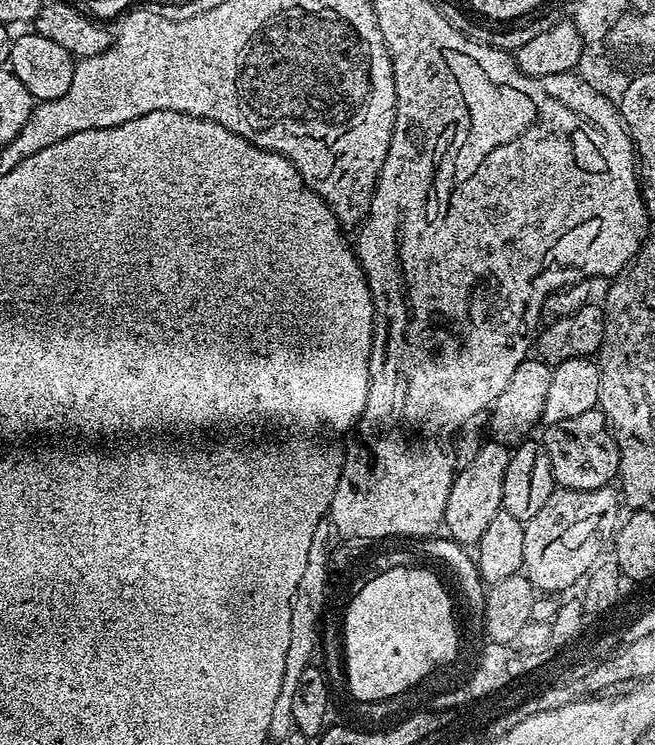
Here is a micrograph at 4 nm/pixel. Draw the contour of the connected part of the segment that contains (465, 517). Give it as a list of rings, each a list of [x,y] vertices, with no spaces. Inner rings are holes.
[[[484,442],[477,457],[457,471],[446,502],[444,524],[447,535],[465,546],[479,545],[480,539],[486,534],[486,526],[490,526],[490,522],[494,522],[496,515],[502,511],[504,479],[510,452],[503,443],[491,443]]]

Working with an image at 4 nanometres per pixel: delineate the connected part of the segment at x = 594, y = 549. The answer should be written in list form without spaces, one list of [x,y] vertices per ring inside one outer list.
[[[612,486],[598,490],[557,487],[550,494],[550,498],[546,498],[546,506],[542,506],[542,510],[538,510],[538,514],[534,514],[534,518],[527,521],[524,530],[524,541],[526,542],[524,568],[537,589],[544,592],[563,593],[564,588],[578,583],[585,575],[584,580],[597,567],[598,561],[601,559],[601,557],[599,558],[600,551],[607,544],[609,547],[610,541],[617,531],[618,521],[621,519],[620,504],[622,505],[622,500],[617,489],[616,492],[614,489],[615,487]]]

